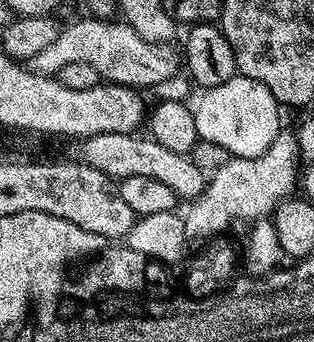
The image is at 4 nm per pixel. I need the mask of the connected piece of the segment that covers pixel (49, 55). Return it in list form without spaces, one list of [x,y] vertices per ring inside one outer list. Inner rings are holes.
[[[84,17],[73,24],[62,26],[59,37],[49,48],[43,49],[31,61],[34,71],[43,75],[56,76],[63,65],[71,65],[74,61],[84,61],[99,69],[102,80],[118,83],[120,87],[146,89],[165,83],[177,71],[177,63],[169,55],[164,55],[162,48],[156,43],[148,43],[124,21],[110,21]]]

